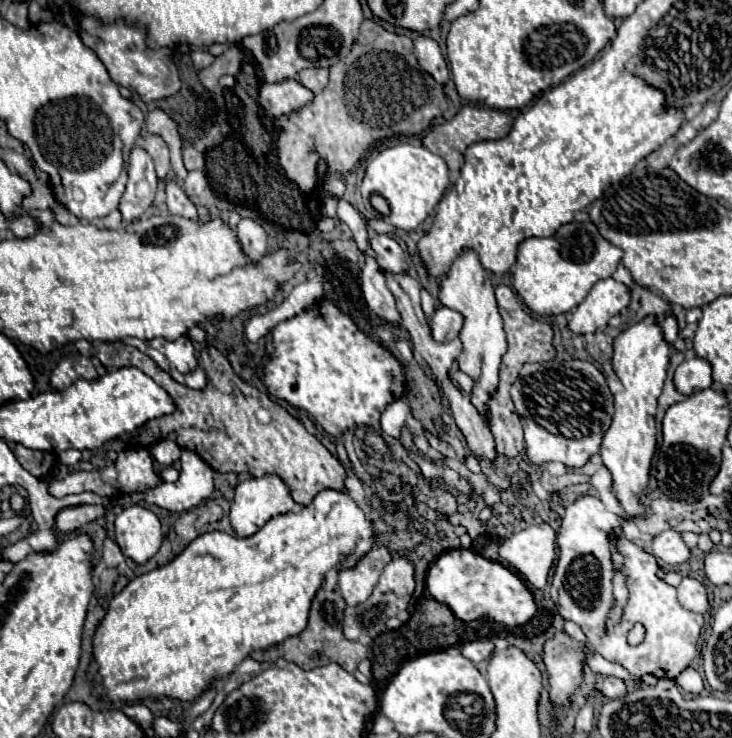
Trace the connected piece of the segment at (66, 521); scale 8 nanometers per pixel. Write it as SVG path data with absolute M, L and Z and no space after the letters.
M80 505L80 507L68 507L62 509L56 519L54 519L54 531L70 531L70 529L80 529L88 521L94 521L96 517L104 515L106 509L100 505Z

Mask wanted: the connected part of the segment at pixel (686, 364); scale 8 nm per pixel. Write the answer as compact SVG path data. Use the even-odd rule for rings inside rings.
M700 357L682 361L674 373L674 385L684 395L708 389L712 385L712 365Z

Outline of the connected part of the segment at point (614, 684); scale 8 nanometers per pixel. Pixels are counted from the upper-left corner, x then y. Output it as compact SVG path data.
M604 677L600 687L598 687L608 699L616 699L616 697L624 697L628 693L628 687L622 679L618 677Z

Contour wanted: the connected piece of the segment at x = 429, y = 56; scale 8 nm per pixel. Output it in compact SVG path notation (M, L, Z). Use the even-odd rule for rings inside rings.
M416 37L414 39L414 55L420 63L420 67L430 73L436 83L444 85L450 77L448 73L448 67L446 67L446 61L442 57L442 51L438 47L438 43L434 39L428 39L428 37Z

